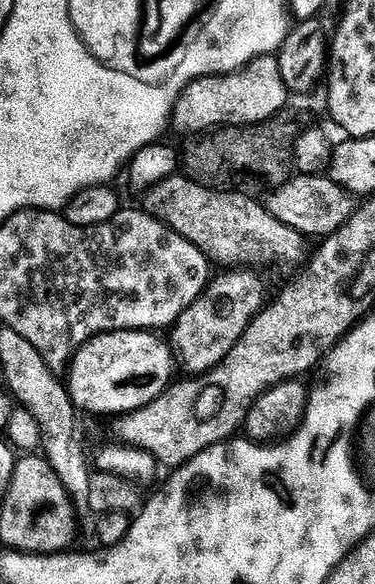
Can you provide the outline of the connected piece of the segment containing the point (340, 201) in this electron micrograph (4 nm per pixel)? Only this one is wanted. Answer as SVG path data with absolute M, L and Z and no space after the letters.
M299 173L269 195L268 209L272 217L298 231L307 239L321 240L337 232L345 222L349 222L358 209L359 199L354 199L348 191L346 186L336 184L328 176Z

